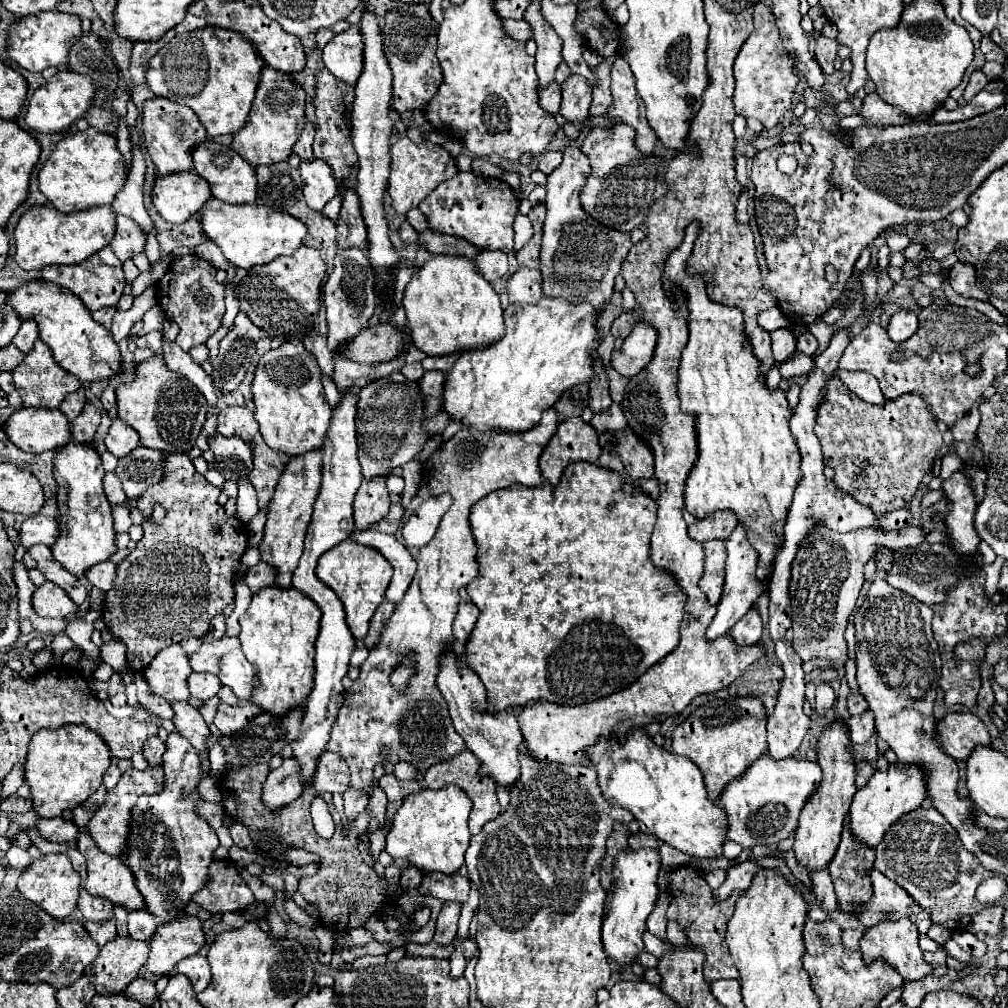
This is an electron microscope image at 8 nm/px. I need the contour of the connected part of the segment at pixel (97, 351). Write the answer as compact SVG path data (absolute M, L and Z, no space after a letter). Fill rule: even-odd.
M30 281L10 293L10 305L22 319L34 317L40 327L40 339L52 349L52 355L60 367L76 375L80 383L92 383L116 377L122 369L122 355L112 331L92 319L92 313L84 307L82 299L48 281Z

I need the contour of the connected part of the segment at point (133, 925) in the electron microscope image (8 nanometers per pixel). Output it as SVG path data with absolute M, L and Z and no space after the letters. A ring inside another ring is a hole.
M146 909L128 911L128 933L130 933L130 937L148 941L150 935L154 935L156 927L158 927L156 917L150 911L146 911Z

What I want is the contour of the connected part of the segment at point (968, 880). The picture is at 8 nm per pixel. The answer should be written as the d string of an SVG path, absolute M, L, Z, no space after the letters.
M934 807L902 815L876 847L874 867L904 887L918 905L930 909L932 923L940 923L950 931L964 931L972 917L984 909L974 893L990 877L990 871L980 867L978 859L964 849L954 827Z

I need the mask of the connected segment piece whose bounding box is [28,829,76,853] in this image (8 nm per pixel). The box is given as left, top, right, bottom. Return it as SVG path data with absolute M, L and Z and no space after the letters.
M28 829L28 835L36 843L36 847L40 849L40 853L66 853L68 849L76 849L76 841L74 843L52 843L52 841L44 841L44 839L36 837L30 829Z

